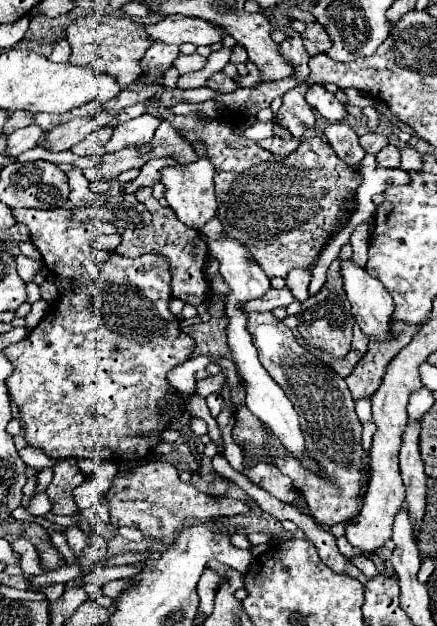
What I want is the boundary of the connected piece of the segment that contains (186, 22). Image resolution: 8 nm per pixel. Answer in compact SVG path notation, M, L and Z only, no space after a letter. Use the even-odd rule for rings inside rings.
M168 16L156 24L144 28L152 42L160 44L184 44L190 42L194 46L210 46L220 42L224 30L218 26L200 20L200 18L186 18L186 16Z

